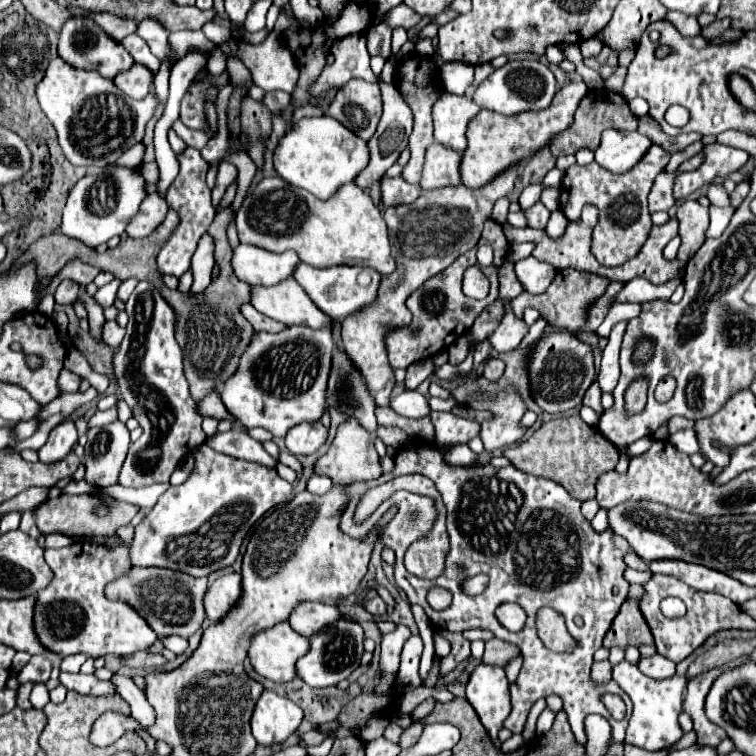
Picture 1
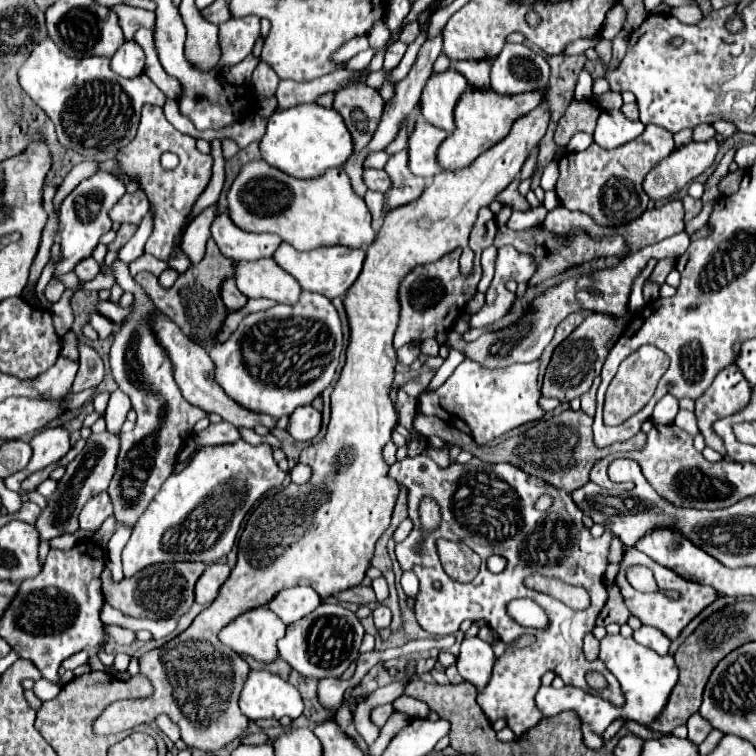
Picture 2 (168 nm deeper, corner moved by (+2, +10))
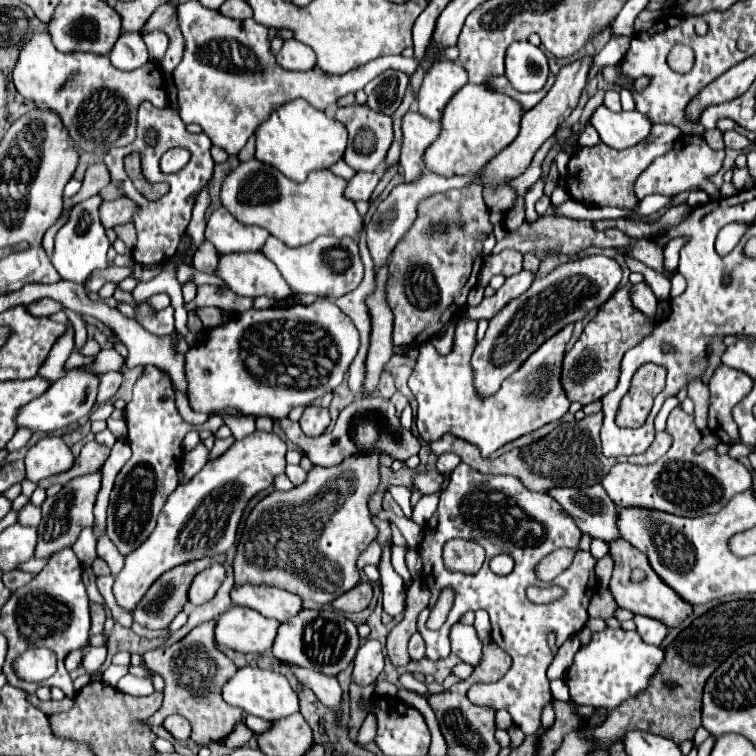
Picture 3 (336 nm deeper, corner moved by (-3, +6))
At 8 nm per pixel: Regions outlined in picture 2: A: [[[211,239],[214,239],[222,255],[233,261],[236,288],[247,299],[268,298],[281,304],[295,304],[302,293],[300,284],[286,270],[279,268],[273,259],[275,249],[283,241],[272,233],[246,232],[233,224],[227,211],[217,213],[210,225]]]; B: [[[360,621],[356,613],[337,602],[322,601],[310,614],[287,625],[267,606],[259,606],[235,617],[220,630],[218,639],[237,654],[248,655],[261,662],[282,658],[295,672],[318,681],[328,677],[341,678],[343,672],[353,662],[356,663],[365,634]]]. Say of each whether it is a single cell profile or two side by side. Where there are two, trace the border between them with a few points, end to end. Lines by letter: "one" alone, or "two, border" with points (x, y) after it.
A: two, border (272, 257), (266, 256), (250, 260), (242, 259), (233, 262)
B: two, border (286, 625), (283, 635), (276, 643), (279, 656)

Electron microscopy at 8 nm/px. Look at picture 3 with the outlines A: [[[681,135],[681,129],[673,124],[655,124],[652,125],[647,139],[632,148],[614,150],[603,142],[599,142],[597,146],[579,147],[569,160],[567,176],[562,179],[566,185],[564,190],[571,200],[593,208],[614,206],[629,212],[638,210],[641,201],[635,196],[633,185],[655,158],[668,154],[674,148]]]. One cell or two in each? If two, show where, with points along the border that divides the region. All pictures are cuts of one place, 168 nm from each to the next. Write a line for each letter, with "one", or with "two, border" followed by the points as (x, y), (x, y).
A: one

